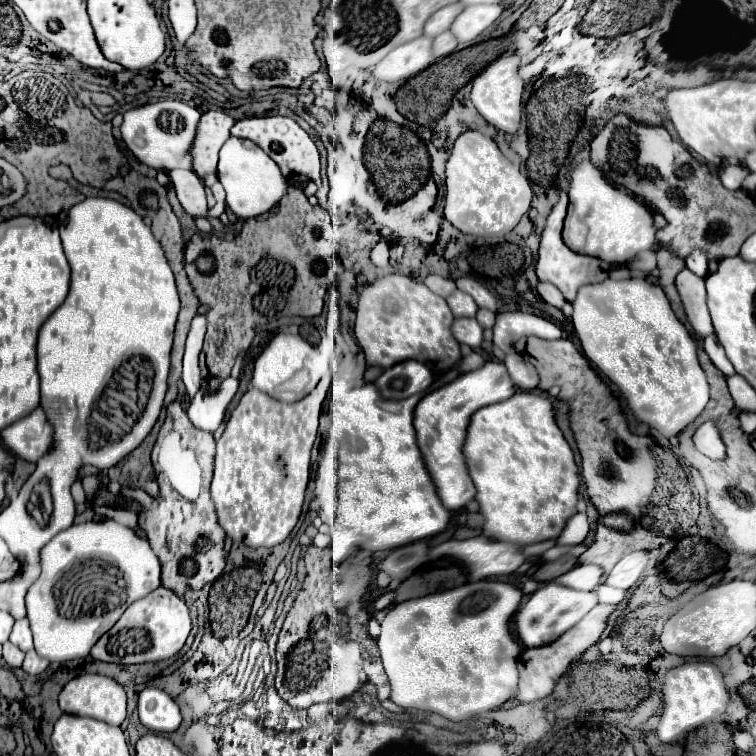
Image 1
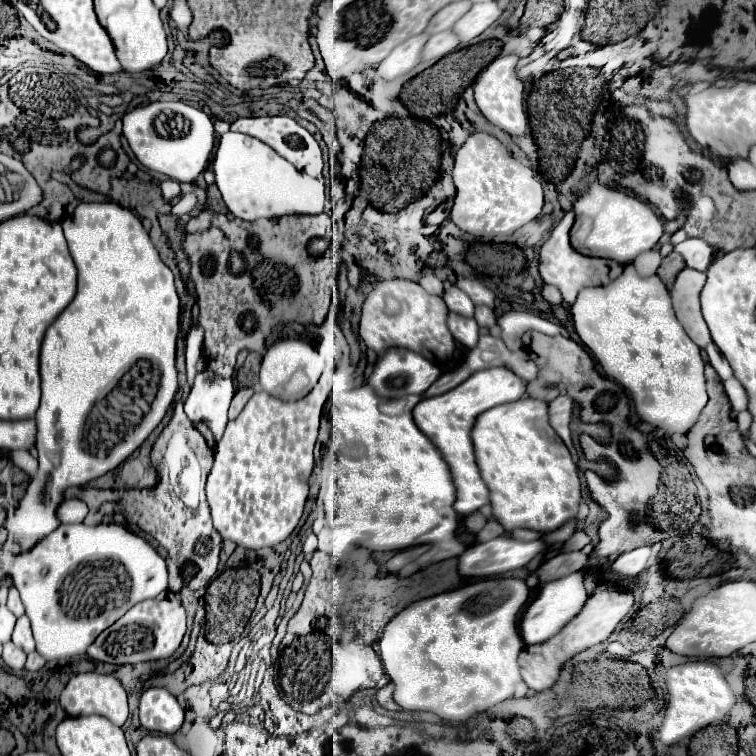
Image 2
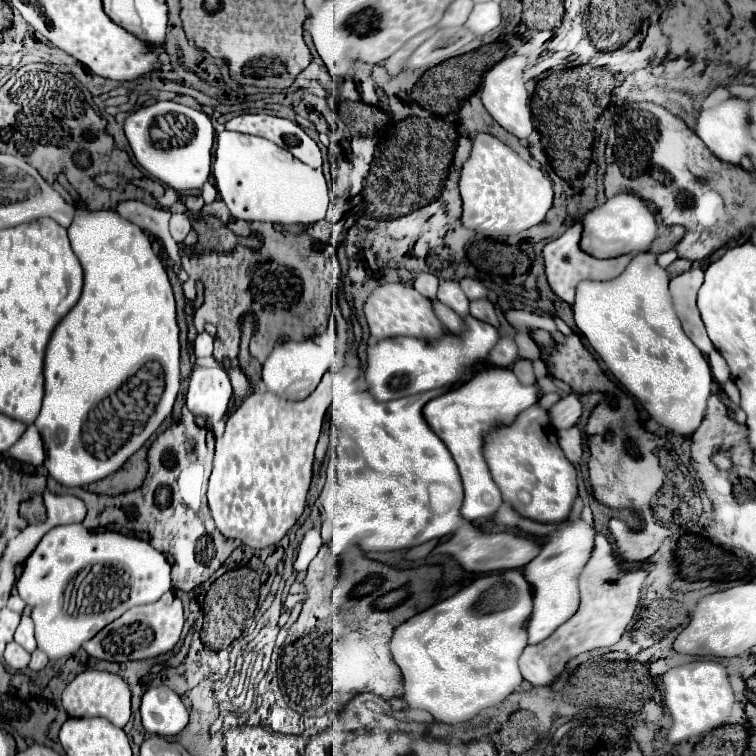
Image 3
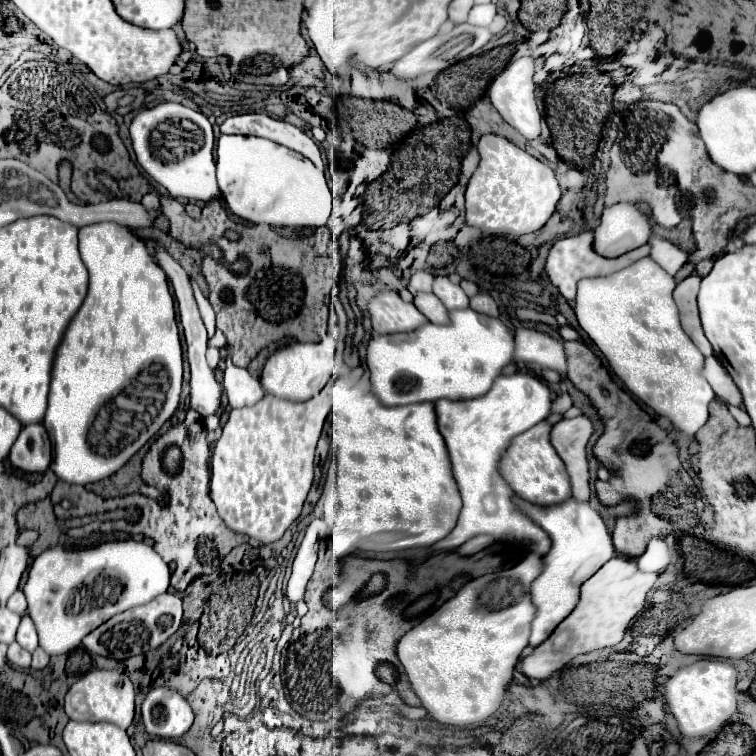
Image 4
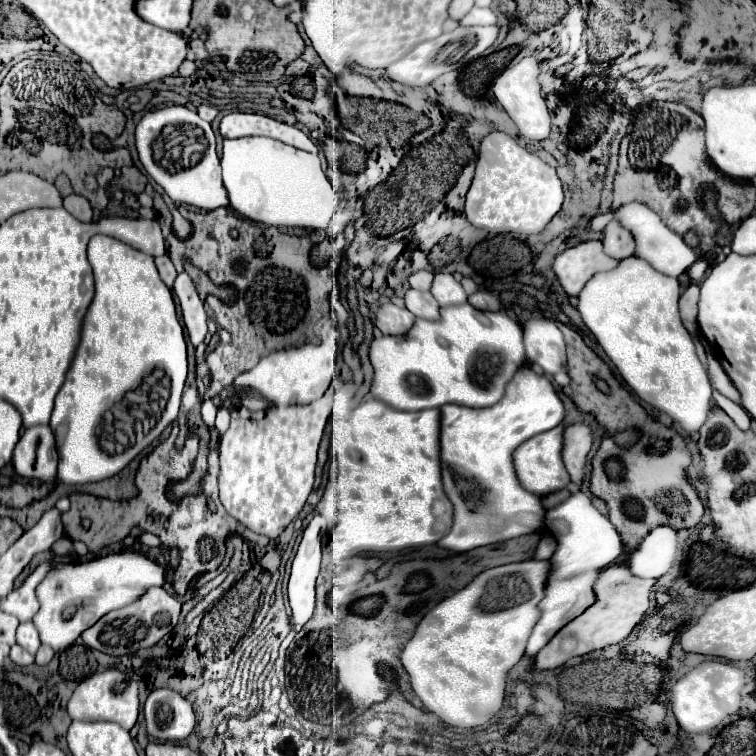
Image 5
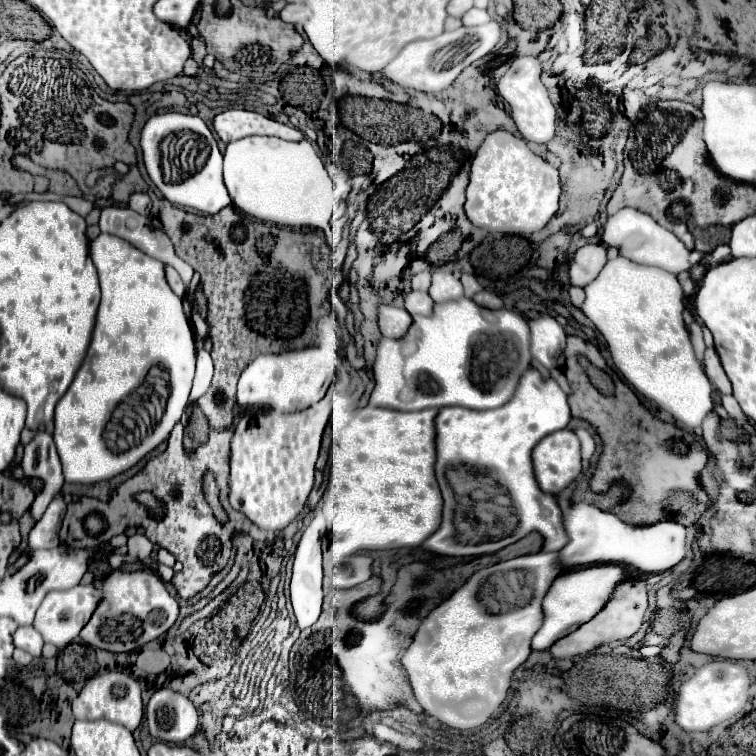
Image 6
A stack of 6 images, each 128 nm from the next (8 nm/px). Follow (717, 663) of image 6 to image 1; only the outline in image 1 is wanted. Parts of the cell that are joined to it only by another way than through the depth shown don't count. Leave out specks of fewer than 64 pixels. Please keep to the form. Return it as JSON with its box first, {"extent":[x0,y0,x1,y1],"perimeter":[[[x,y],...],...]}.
{"extent":[656,660,728,742],"perimeter":[[[708,660],[686,662],[682,666],[668,670],[664,678],[662,694],[664,694],[664,712],[660,716],[660,724],[656,730],[662,742],[678,742],[680,738],[688,736],[692,730],[716,722],[724,714],[728,704],[728,692],[722,680],[722,672],[718,670],[716,664]]]}

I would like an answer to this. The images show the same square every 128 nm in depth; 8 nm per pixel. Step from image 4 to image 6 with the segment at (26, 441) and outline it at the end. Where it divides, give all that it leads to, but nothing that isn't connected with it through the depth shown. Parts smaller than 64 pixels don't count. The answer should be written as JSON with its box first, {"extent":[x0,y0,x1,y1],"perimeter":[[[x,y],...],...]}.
{"extent":[22,430,64,520],"perimeter":[[[46,430],[38,432],[26,446],[24,446],[24,456],[22,456],[22,472],[26,478],[40,478],[44,482],[42,492],[36,496],[30,512],[36,520],[44,514],[46,506],[50,500],[60,492],[64,484],[62,468],[60,468],[60,458],[52,440],[52,434]]]}

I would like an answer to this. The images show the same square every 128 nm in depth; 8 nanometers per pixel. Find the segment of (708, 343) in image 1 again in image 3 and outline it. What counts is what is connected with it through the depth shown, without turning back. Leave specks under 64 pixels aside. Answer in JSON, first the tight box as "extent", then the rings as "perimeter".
{"extent":[708,350,730,384],"perimeter":[[[712,350],[708,358],[710,358],[710,368],[712,368],[712,374],[714,374],[716,382],[718,382],[718,384],[726,382],[726,380],[730,378],[730,370],[728,370],[726,360],[720,356],[720,352],[718,352],[718,350]]]}

